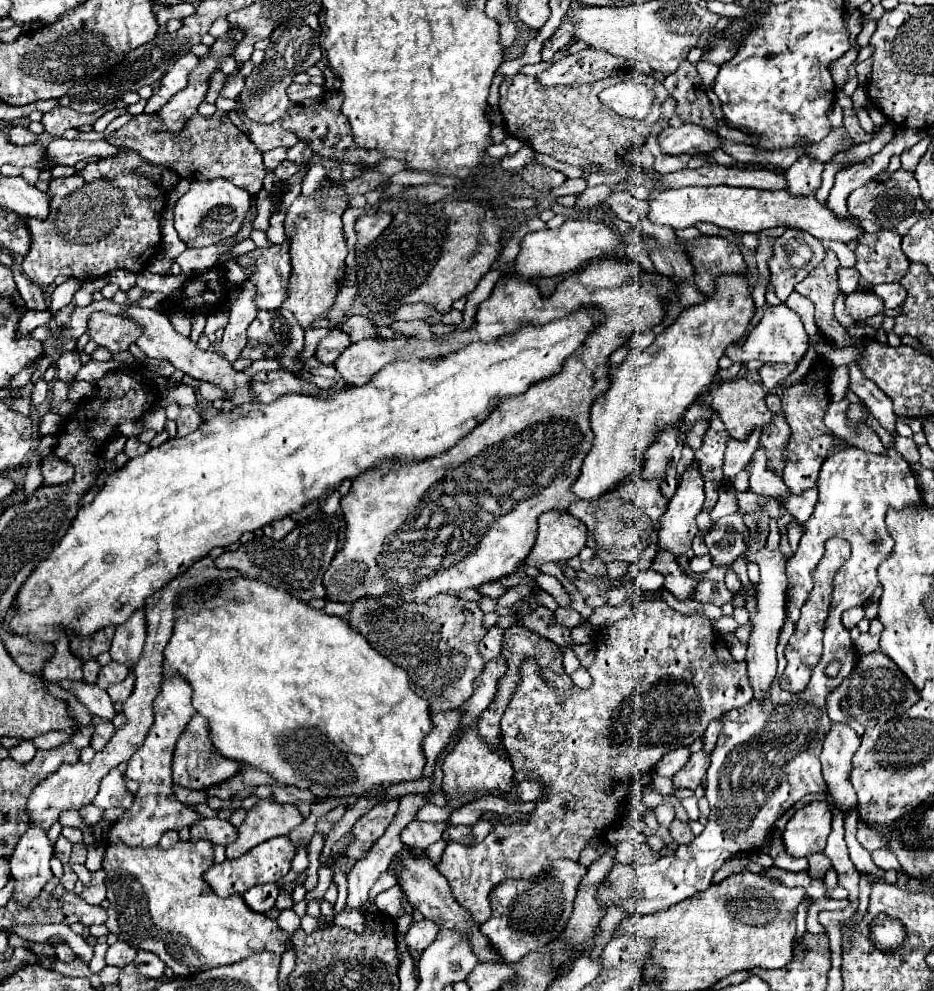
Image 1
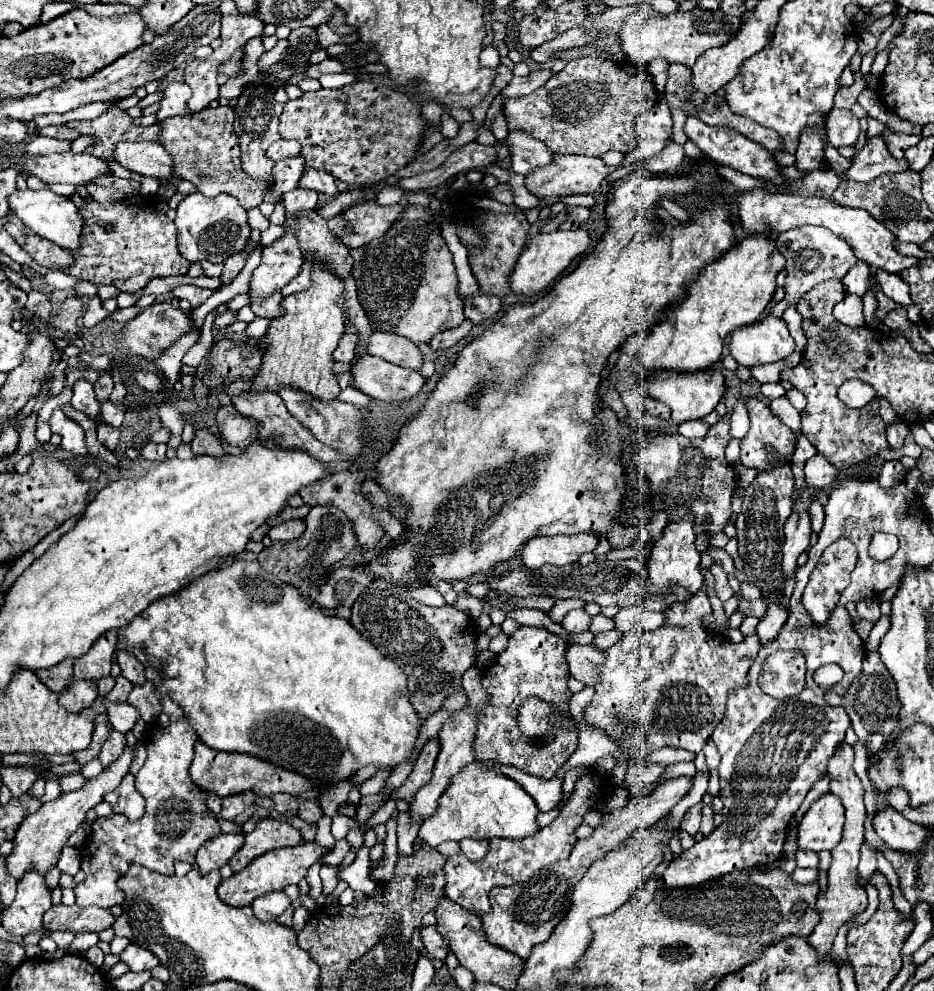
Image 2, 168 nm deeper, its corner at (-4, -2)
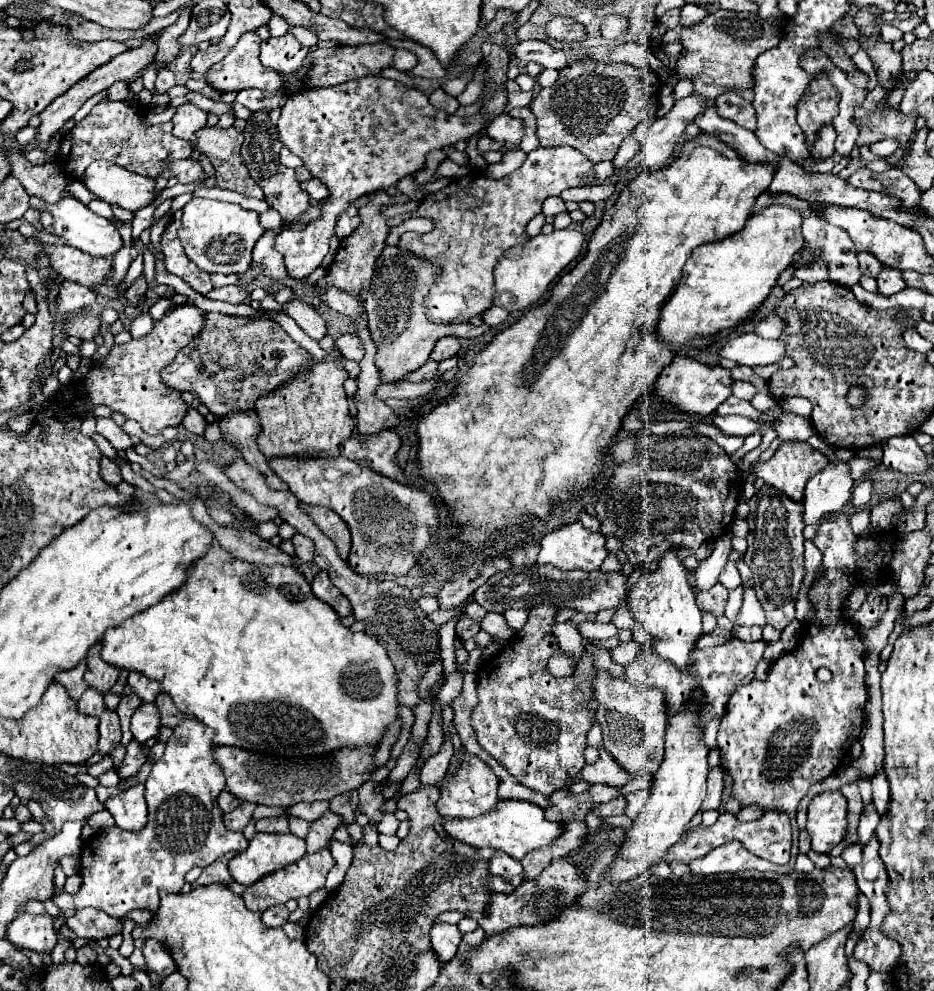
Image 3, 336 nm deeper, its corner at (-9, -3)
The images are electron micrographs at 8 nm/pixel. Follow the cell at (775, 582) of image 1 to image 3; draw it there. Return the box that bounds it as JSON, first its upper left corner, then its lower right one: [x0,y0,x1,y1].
[803,454,853,524]

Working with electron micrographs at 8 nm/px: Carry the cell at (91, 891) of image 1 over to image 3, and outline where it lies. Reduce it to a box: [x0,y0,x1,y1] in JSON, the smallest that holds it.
[73,718,247,918]

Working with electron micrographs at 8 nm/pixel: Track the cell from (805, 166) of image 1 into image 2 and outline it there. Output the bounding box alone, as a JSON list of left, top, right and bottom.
[796,129,826,173]

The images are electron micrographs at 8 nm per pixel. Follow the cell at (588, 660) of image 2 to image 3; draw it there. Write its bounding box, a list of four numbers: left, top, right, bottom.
[593,670,667,788]

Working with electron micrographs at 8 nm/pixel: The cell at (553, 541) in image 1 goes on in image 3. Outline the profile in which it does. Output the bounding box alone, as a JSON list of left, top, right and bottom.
[539,522,607,572]

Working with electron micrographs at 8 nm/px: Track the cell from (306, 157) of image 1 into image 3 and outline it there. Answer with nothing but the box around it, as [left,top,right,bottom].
[337,206,359,240]

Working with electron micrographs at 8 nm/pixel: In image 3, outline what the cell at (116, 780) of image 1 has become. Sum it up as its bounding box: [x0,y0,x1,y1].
[105,784,147,830]

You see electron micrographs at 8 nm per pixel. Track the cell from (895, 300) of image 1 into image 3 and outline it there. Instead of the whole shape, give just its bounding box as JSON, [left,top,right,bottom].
[877,268,905,296]

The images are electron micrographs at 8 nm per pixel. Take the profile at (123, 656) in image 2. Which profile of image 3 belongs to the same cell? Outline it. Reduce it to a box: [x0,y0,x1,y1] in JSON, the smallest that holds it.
[129,672,161,702]

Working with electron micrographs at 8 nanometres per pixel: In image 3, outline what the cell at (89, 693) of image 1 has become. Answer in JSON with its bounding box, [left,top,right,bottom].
[131,704,161,742]

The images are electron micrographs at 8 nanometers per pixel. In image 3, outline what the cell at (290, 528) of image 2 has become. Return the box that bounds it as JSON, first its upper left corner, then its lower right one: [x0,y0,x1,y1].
[291,534,315,564]

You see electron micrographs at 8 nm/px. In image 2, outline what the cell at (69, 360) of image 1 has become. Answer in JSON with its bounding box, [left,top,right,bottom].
[72,379,100,419]

